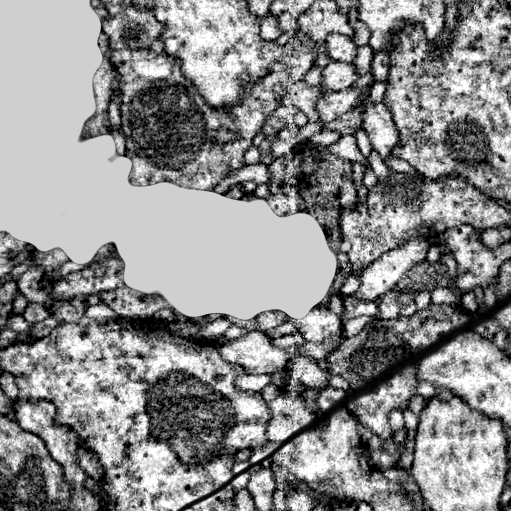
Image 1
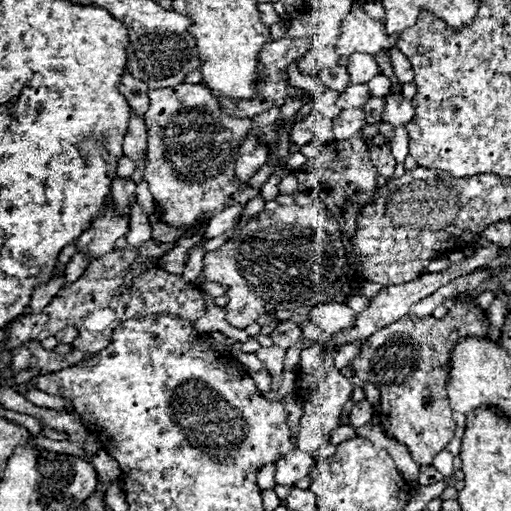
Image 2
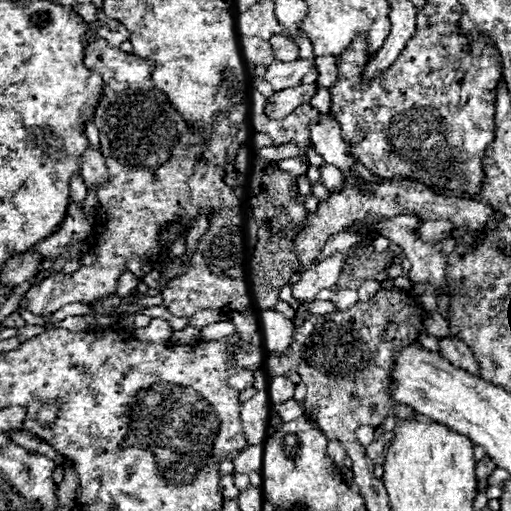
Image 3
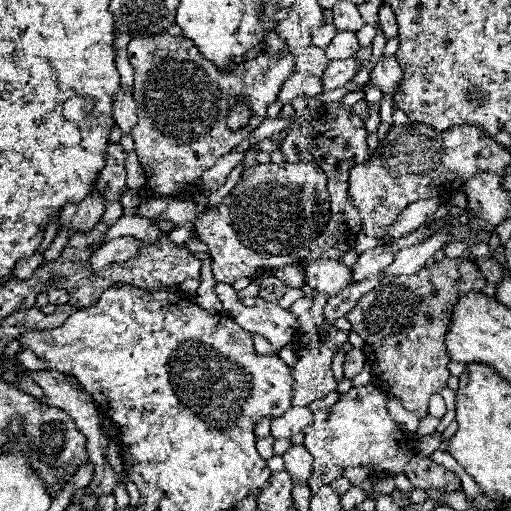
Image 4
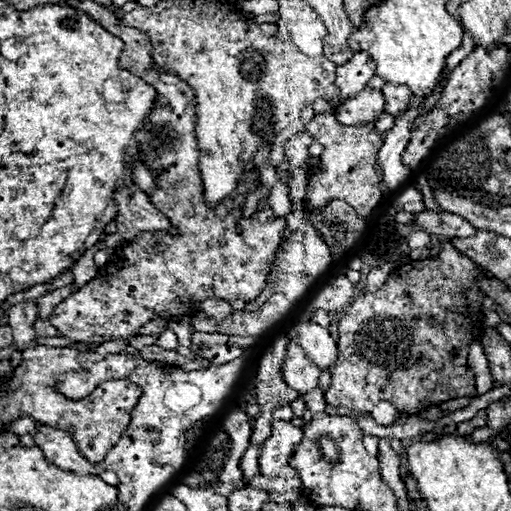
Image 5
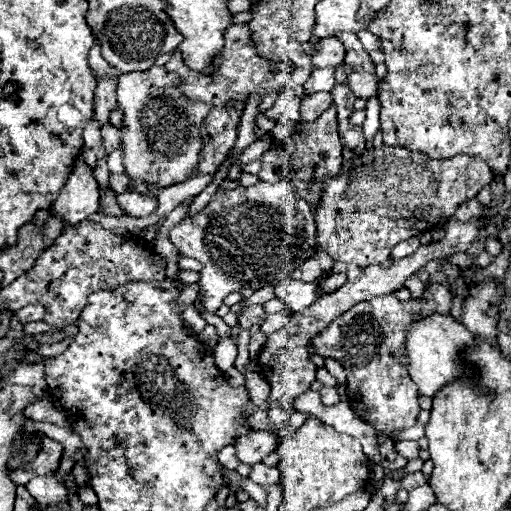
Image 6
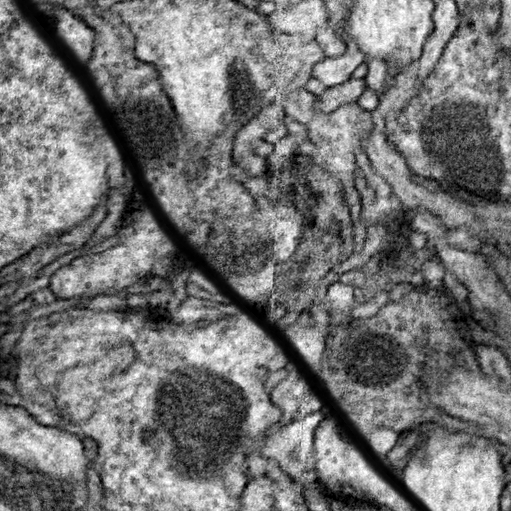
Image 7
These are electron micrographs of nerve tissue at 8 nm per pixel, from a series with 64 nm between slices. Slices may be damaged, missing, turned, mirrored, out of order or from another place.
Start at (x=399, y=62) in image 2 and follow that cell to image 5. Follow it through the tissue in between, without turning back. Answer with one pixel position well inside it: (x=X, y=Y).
(x=397, y=97)

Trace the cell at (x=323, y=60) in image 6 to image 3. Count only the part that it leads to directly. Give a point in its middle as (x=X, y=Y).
(x=286, y=52)

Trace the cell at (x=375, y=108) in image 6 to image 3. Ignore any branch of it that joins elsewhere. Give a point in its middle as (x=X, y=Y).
(x=332, y=178)

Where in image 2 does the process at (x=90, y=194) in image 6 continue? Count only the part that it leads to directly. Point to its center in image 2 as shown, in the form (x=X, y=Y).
(x=101, y=239)

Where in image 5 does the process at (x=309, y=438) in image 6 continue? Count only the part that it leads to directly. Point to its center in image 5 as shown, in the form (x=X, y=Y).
(x=336, y=469)

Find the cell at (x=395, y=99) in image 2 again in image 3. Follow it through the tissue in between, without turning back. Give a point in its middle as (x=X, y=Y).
(x=325, y=136)

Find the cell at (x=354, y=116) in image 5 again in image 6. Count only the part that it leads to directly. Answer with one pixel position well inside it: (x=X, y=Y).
(x=313, y=106)

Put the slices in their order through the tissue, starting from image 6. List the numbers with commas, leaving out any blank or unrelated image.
6, 2, 4, 1, 3, 7, 5

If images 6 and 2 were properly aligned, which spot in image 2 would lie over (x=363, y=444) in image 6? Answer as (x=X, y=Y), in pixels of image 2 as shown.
(x=398, y=462)

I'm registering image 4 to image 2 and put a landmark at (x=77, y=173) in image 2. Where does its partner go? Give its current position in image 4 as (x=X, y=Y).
(x=64, y=133)

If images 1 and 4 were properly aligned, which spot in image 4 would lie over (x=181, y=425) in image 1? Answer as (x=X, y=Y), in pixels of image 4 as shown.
(x=207, y=398)

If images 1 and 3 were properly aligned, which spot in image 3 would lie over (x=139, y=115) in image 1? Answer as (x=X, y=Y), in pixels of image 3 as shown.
(x=112, y=121)

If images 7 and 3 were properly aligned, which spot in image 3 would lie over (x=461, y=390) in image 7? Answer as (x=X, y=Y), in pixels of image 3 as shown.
(x=429, y=386)

